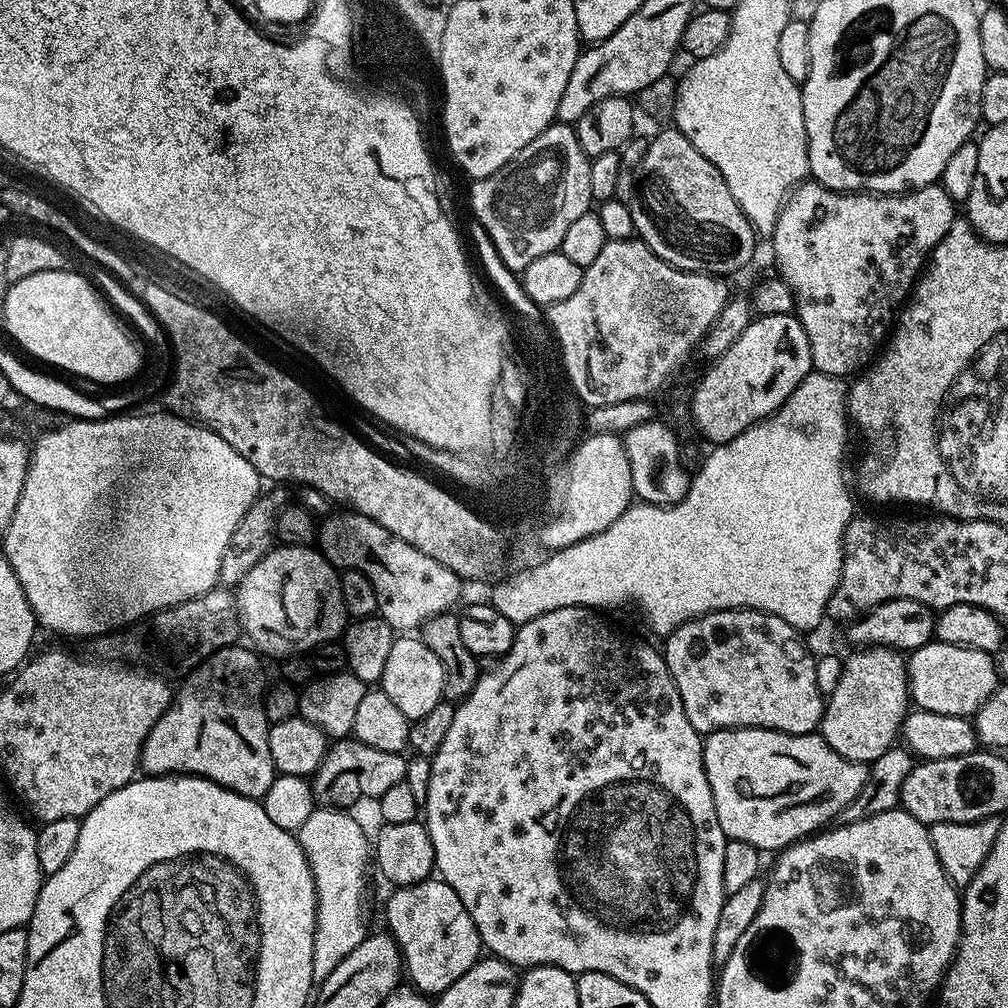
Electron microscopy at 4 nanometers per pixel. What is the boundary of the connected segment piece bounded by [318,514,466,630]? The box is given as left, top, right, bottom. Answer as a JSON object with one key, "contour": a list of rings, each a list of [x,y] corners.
{"contour":[[[359,514],[348,515],[352,516],[342,517],[337,524],[331,518],[325,519],[325,524],[323,521],[318,532],[318,548],[329,562],[335,561],[341,569],[361,572],[370,578],[378,594],[380,619],[394,630],[419,630],[430,618],[457,607],[455,604],[466,587],[458,573],[430,558],[430,554],[422,554],[422,550],[398,538],[377,520]]]}

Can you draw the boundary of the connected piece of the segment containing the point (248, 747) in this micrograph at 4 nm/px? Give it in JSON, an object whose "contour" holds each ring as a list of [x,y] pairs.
{"contour":[[[240,647],[220,649],[183,677],[184,685],[173,695],[172,705],[158,720],[154,730],[150,730],[140,751],[140,768],[147,775],[201,776],[252,800],[260,800],[270,790],[278,773],[270,758],[270,721],[264,712],[266,683],[264,672],[260,669],[261,657],[251,647]]]}

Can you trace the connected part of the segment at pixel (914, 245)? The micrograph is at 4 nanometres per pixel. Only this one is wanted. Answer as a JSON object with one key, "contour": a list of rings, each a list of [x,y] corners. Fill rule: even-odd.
{"contour":[[[808,178],[797,184],[788,193],[787,200],[780,208],[778,222],[772,231],[770,243],[772,243],[772,252],[776,255],[777,269],[775,268],[775,271],[781,280],[791,286],[792,293],[796,295],[794,315],[806,330],[806,338],[810,342],[812,366],[815,371],[848,378],[859,373],[877,355],[878,349],[885,343],[902,305],[909,299],[928,257],[932,255],[934,246],[938,246],[938,242],[942,242],[942,238],[946,238],[946,230],[950,230],[950,226],[958,218],[956,208],[958,208],[957,201],[952,200],[950,194],[946,194],[946,190],[940,187],[939,183],[927,184],[925,188],[914,188],[899,194],[873,194],[871,192],[831,192],[817,180]]]}

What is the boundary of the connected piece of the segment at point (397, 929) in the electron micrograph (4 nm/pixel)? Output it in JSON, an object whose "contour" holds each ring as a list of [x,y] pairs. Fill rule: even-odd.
{"contour":[[[429,878],[408,888],[396,888],[393,893],[384,908],[384,916],[388,919],[387,931],[400,947],[407,979],[419,992],[445,992],[482,956],[478,926],[474,926],[470,910],[462,906],[462,898],[454,894],[451,886],[439,878]]]}

